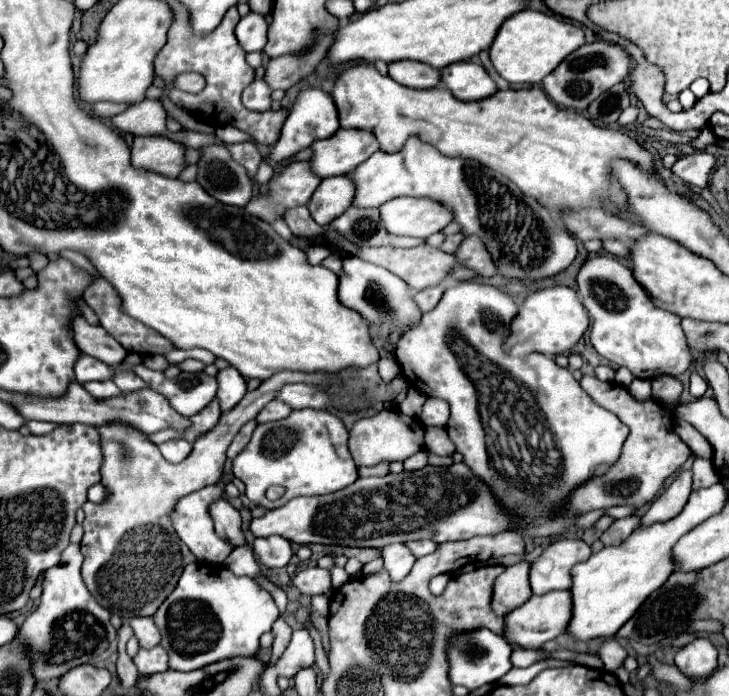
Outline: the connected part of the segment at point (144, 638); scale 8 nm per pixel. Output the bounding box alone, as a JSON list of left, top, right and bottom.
[128,616,160,648]

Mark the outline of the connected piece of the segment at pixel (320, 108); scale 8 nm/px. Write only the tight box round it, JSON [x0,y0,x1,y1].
[270,88,340,162]

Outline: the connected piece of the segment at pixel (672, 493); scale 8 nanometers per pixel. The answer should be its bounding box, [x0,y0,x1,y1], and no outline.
[640,470,692,528]

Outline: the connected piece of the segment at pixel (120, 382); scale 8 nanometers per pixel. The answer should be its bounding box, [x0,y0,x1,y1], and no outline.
[114,366,146,390]

